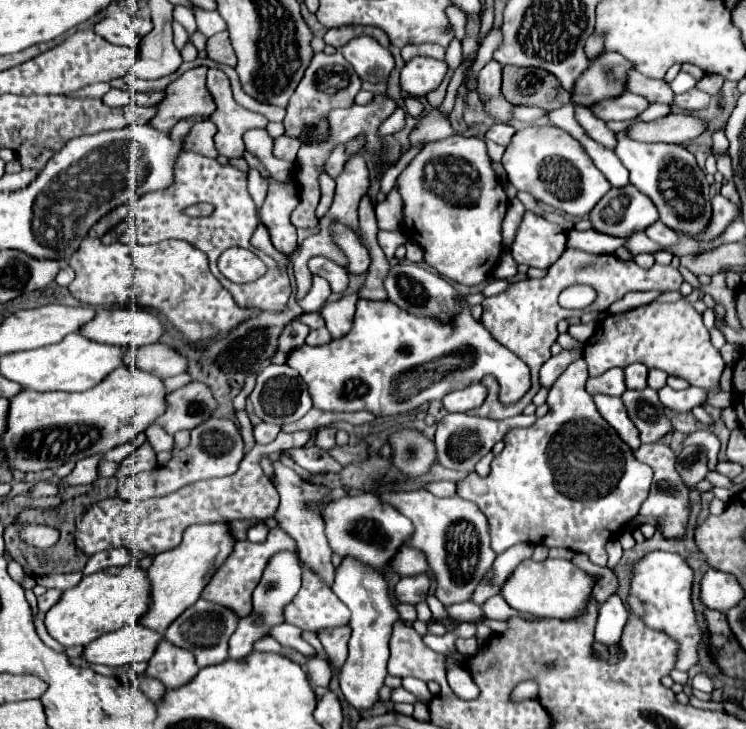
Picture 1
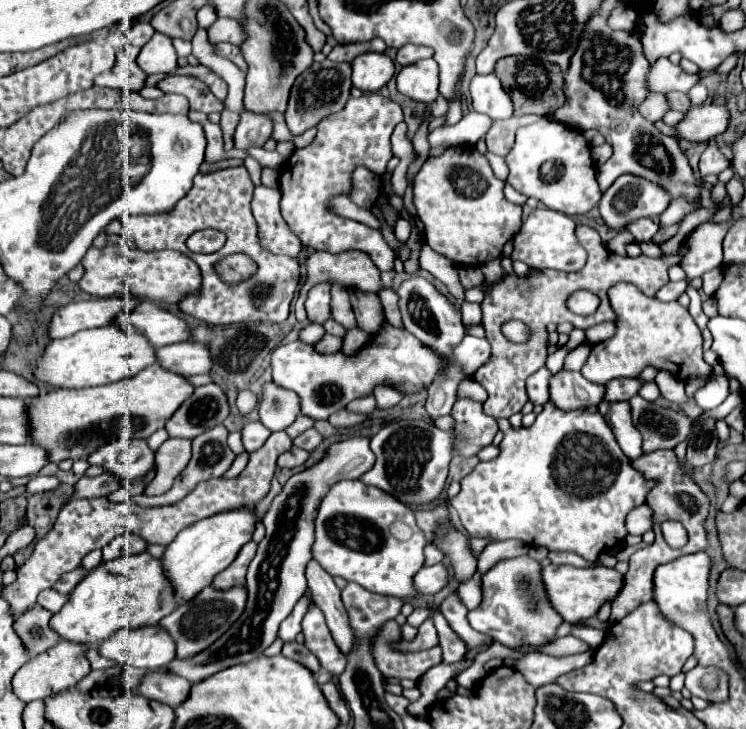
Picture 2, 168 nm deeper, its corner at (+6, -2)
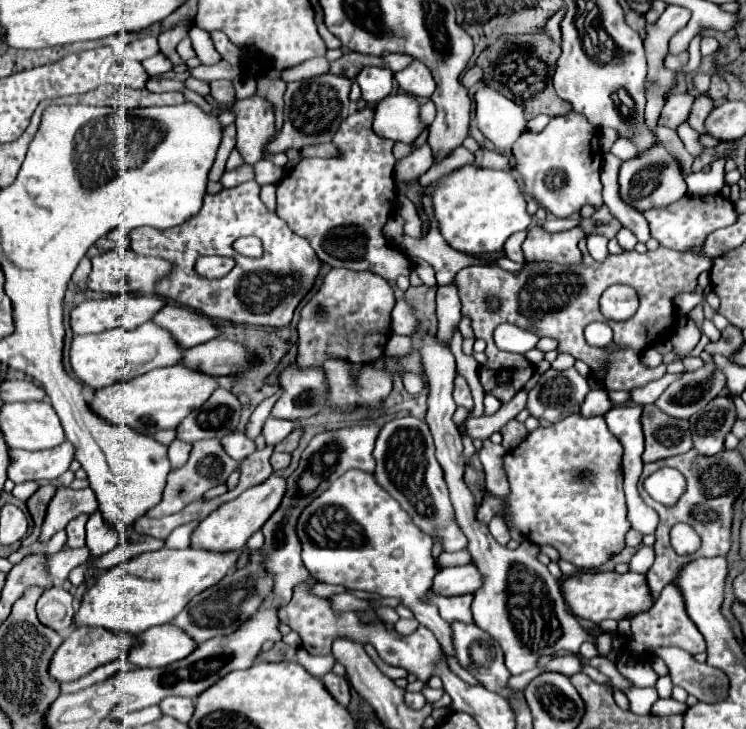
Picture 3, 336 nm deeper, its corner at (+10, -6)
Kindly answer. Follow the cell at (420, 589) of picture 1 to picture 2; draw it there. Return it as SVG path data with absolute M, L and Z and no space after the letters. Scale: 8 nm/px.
M434 564L428 568L422 568L414 576L414 590L418 594L436 594L440 592L448 582L448 566L446 564Z

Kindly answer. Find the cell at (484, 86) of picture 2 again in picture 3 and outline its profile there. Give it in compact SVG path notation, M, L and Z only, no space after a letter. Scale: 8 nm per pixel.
M482 86L476 92L476 122L480 132L498 150L510 152L514 142L526 132L522 106L488 86Z

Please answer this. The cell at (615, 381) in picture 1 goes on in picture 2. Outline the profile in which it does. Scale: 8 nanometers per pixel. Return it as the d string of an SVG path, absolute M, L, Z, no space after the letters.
M564 372L552 376L550 400L562 410L574 410L580 406L600 404L606 396L606 386L588 382L580 372Z

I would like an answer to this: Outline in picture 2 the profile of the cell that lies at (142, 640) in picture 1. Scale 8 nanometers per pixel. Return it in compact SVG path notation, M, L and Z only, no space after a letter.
M144 626L118 630L98 646L98 652L120 666L156 670L172 662L174 646L162 626Z

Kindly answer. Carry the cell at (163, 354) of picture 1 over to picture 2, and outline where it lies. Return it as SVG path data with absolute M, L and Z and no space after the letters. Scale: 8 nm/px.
M178 342L162 346L156 350L156 360L164 370L170 370L184 378L194 374L206 374L210 370L210 354L200 342Z

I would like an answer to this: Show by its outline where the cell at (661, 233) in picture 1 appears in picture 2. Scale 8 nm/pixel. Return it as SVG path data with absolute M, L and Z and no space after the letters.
M644 218L640 222L632 222L632 226L628 226L628 230L636 238L636 242L648 242L648 240L652 240L652 236L658 232L658 228L660 226L656 226L656 222L650 220L650 218Z

